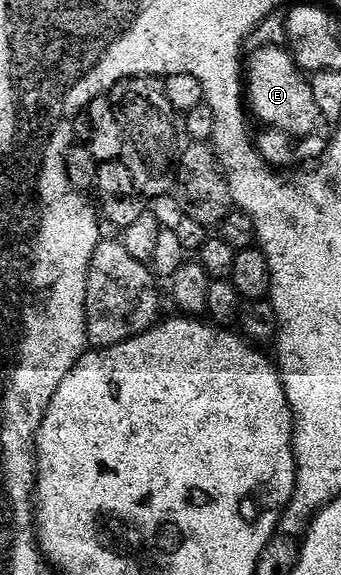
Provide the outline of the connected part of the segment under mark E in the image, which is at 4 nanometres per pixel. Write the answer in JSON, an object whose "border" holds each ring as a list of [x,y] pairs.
{"border":[[[281,45],[262,46],[247,59],[244,89],[249,111],[262,122],[292,134],[294,138],[319,131],[322,117],[316,106],[309,81],[303,76],[292,55]]]}

